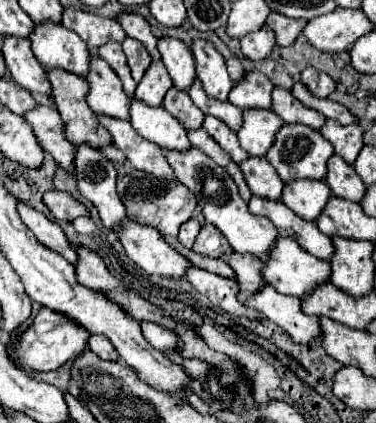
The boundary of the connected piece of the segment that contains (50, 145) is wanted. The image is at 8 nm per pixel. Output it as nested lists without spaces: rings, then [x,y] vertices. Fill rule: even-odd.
[[[38,104],[34,110],[24,114],[24,118],[26,118],[26,122],[32,124],[32,130],[34,130],[40,146],[54,156],[56,164],[64,172],[74,174],[74,150],[76,148],[66,138],[66,134],[62,134],[60,114],[50,106]]]

